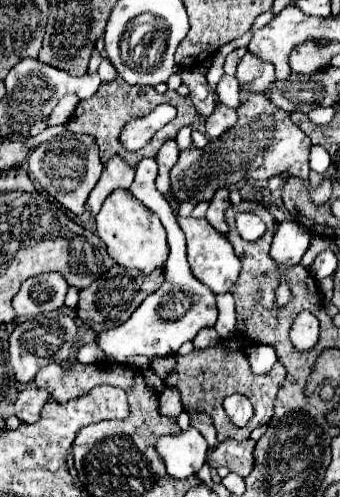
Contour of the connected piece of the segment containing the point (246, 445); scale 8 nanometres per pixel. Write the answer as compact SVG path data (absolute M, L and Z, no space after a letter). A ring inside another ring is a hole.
M227 439L213 449L209 463L213 469L225 465L231 473L247 477L253 469L253 447L255 447L255 441L251 439L241 441L241 443Z

